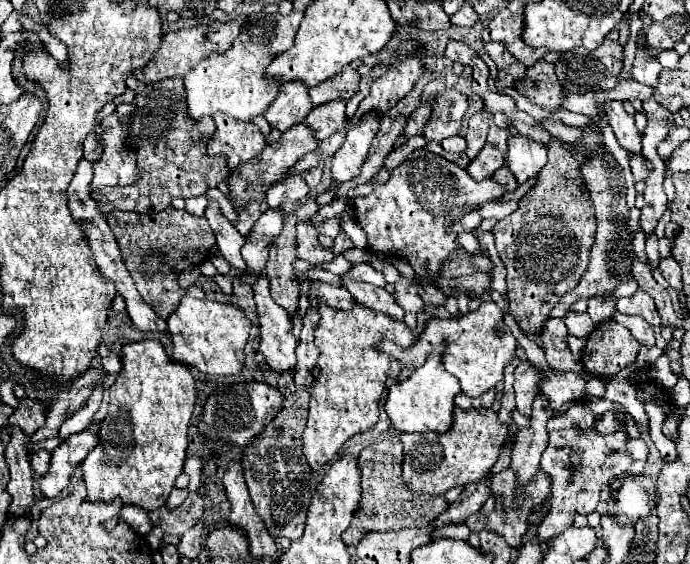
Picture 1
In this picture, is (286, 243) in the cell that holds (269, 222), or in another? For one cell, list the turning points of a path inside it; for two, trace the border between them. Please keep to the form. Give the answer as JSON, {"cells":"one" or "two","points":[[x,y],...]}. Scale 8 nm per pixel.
{"cells":"two","points":[[265,274],[265,268],[269,259],[270,245],[274,243],[274,241],[280,236],[280,233],[282,232],[283,217]]}

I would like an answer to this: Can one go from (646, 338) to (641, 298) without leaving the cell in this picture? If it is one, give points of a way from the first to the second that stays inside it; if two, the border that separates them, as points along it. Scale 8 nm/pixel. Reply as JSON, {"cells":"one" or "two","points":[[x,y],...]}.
{"cells":"two","points":[[617,310],[620,313],[623,313],[624,315],[641,317],[642,319],[645,319],[646,323],[648,323],[648,325],[651,325],[652,327]]}

